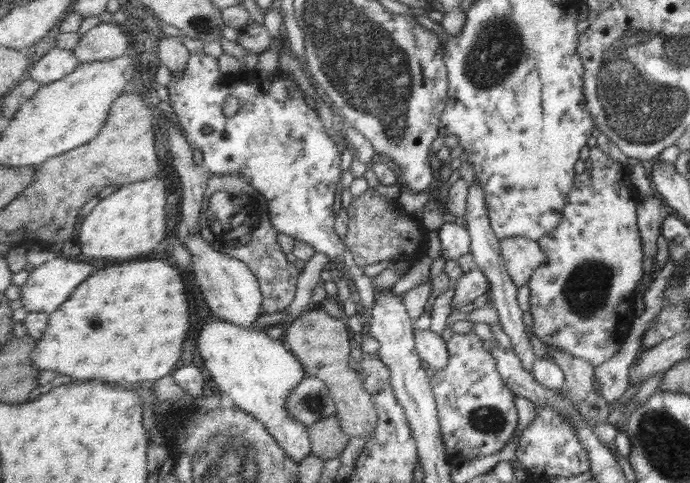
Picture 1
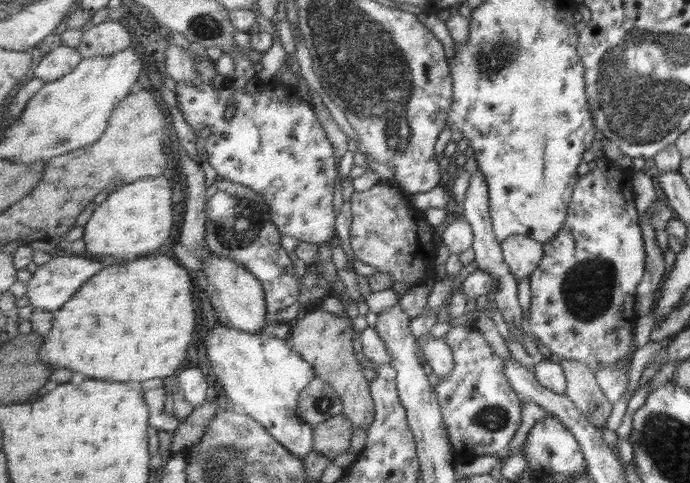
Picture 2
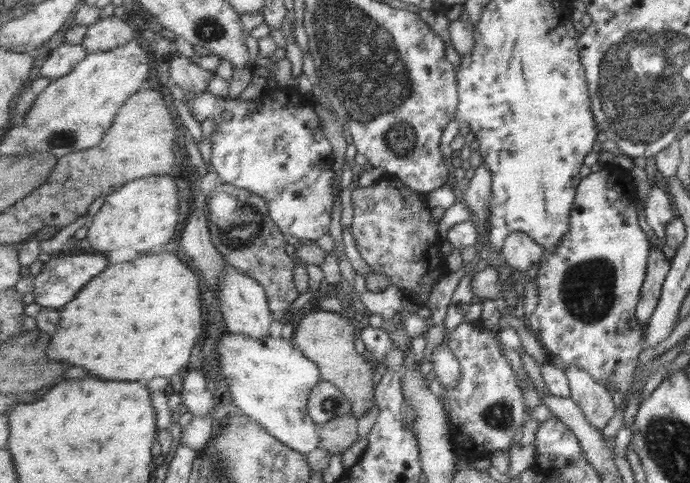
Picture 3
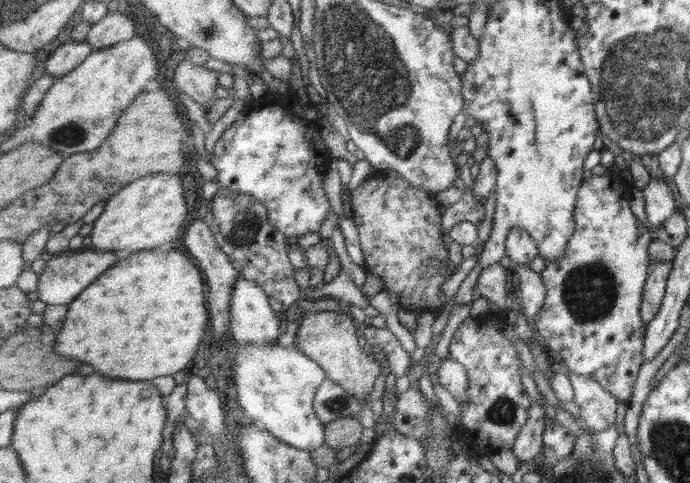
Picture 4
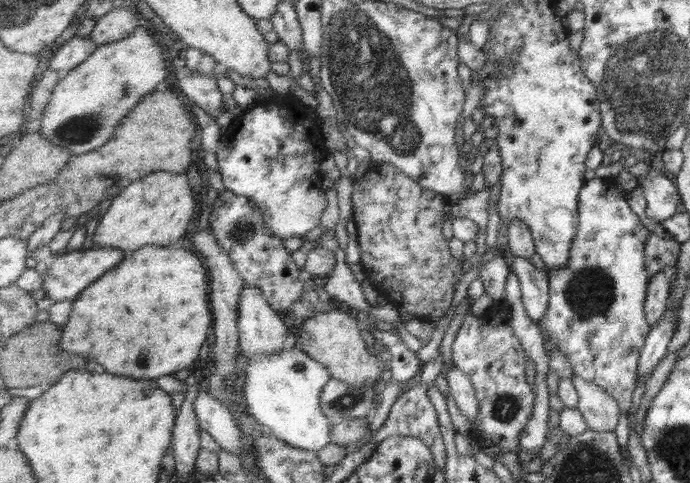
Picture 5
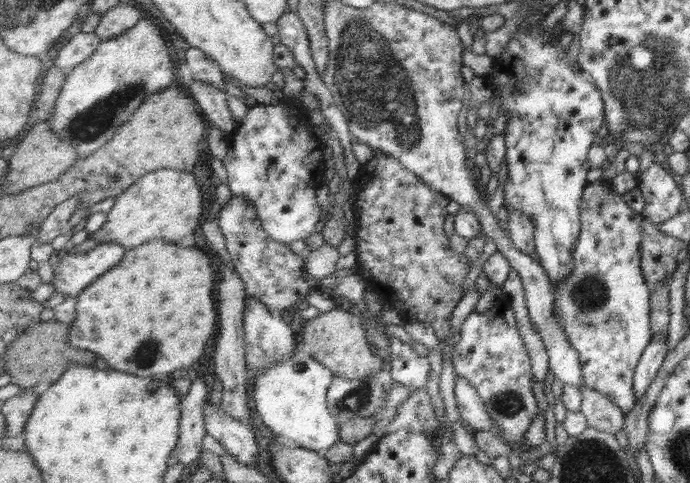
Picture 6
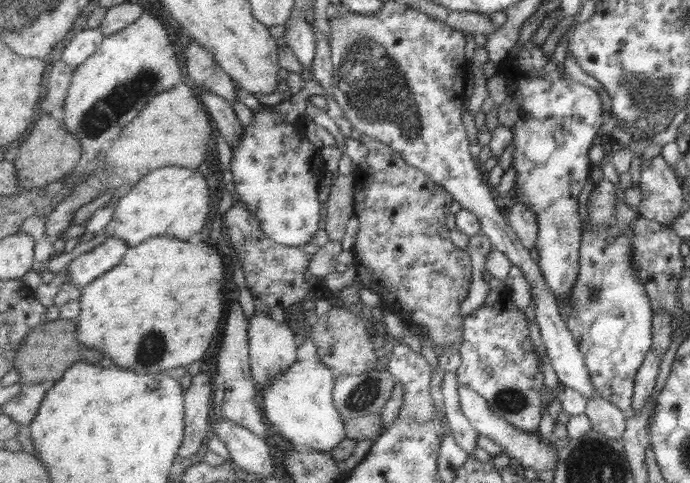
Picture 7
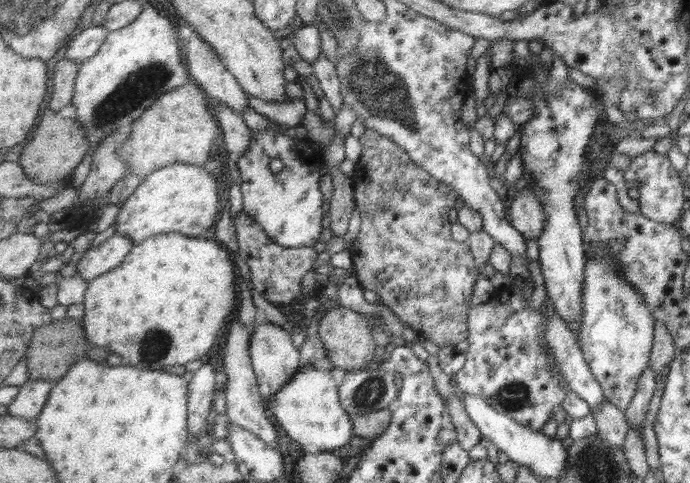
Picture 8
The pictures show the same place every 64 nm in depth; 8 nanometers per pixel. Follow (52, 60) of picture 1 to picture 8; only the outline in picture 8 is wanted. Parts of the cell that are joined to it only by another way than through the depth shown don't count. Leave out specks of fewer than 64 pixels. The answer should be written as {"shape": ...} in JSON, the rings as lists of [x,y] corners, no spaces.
{"shape":[[[95,25],[84,29],[78,36],[75,36],[69,42],[66,48],[65,58],[83,63],[89,58],[93,58],[105,40],[111,34],[111,31],[104,25]]]}

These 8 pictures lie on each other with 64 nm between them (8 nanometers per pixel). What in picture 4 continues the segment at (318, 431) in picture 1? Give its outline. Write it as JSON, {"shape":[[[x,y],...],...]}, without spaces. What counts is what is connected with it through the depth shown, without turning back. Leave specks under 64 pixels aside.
{"shape":[[[351,415],[327,423],[325,426],[325,446],[336,450],[349,447],[354,448],[363,436],[363,422],[358,416]]]}

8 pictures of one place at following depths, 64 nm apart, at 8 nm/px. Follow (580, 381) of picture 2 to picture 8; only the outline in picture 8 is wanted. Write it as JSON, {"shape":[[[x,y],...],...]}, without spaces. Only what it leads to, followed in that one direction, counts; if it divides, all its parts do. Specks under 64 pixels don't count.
{"shape":[[[605,402],[597,408],[589,407],[589,414],[595,421],[596,434],[606,440],[611,447],[622,449],[625,434],[629,430],[624,411]]]}

